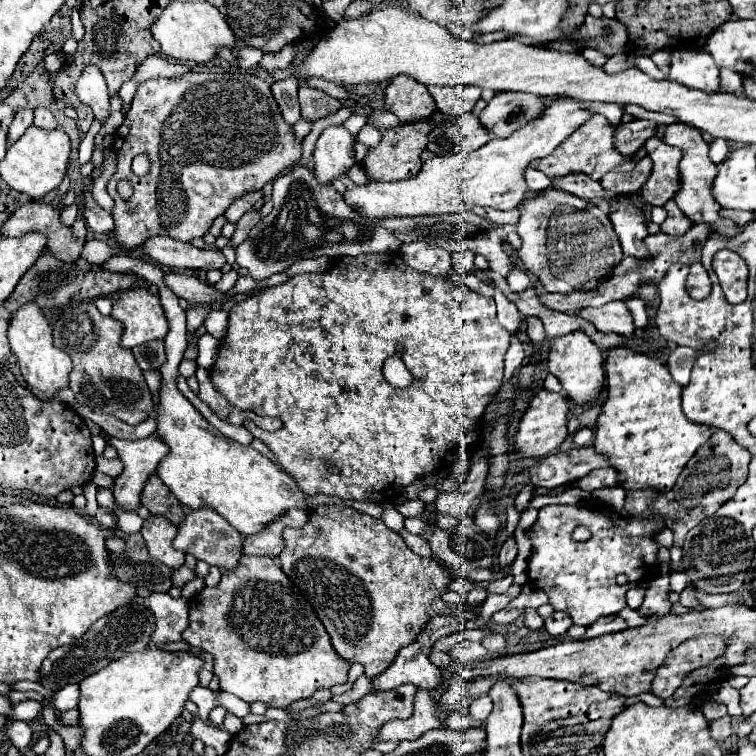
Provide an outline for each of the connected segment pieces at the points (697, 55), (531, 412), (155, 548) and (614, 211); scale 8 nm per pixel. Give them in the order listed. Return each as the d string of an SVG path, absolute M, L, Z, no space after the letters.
M671 49L671 71L667 79L699 91L719 91L719 69L705 51Z
M558 393L535 396L531 399L529 409L525 411L517 435L515 435L515 449L523 457L543 457L555 451L567 437L567 415L571 409L571 399L561 397Z
M149 515L141 527L141 535L147 541L149 555L171 569L179 569L185 561L185 553L173 549L175 533L177 527L173 527L173 523L169 523L169 519L163 519L161 515Z
M617 199L617 203L613 203L613 207L609 209L609 219L621 241L623 255L633 255L637 259L647 257L649 253L643 245L643 239L649 233L645 227L645 219L641 219L641 211L633 207L633 199Z

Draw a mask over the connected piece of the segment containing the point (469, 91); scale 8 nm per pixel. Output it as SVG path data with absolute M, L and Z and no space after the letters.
M429 85L427 89L435 99L437 109L445 115L469 113L475 101L481 97L481 87L473 87L473 85L457 85L457 87Z

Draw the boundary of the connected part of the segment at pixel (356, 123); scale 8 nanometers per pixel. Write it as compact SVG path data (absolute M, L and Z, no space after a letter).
M353 113L347 121L345 121L345 127L353 133L353 135L357 135L359 133L359 129L363 127L367 123L367 117L365 115L359 115L359 113Z

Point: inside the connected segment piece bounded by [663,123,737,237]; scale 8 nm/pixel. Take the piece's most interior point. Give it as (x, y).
(696, 172)

